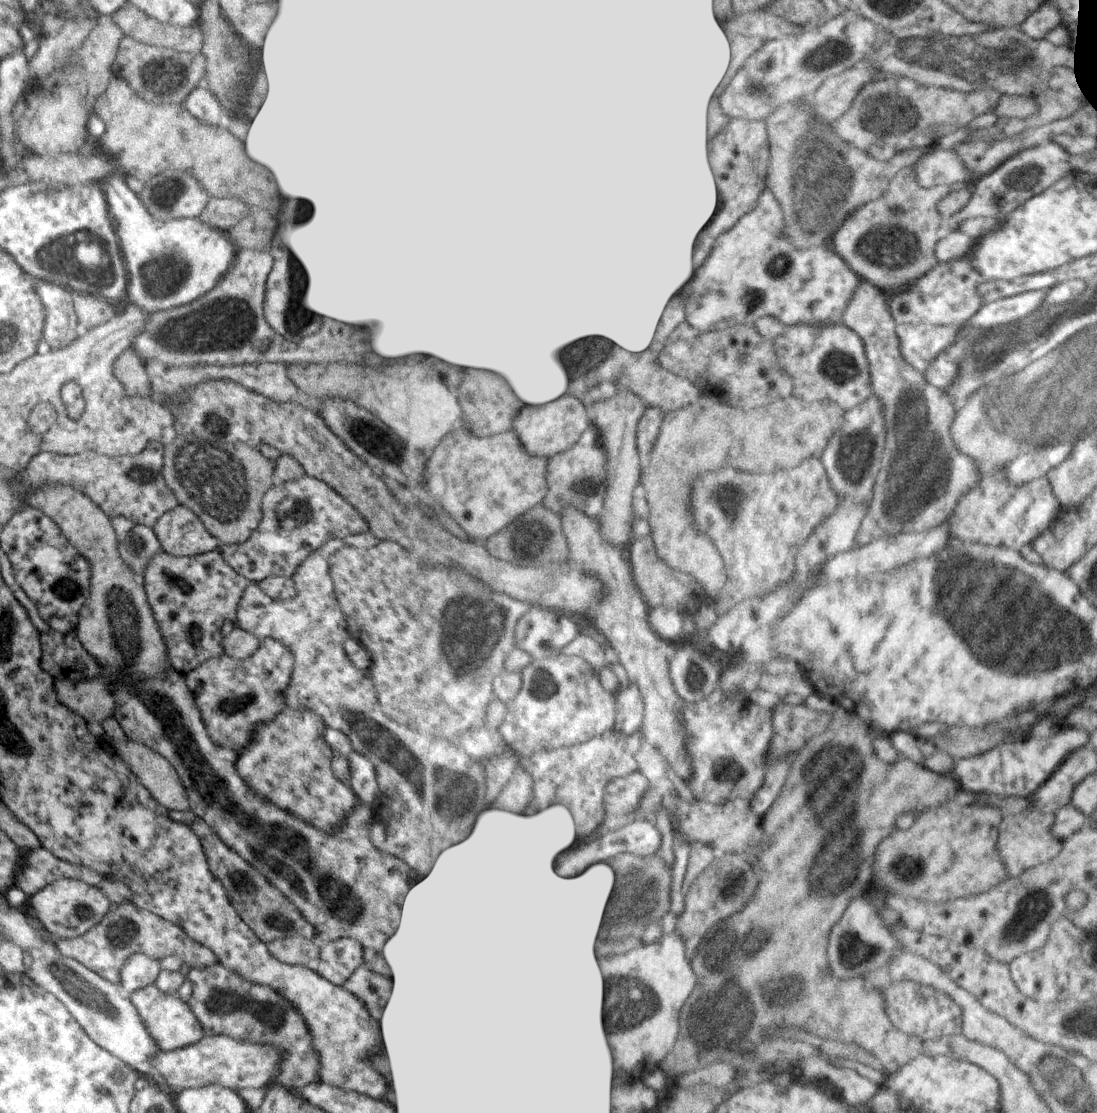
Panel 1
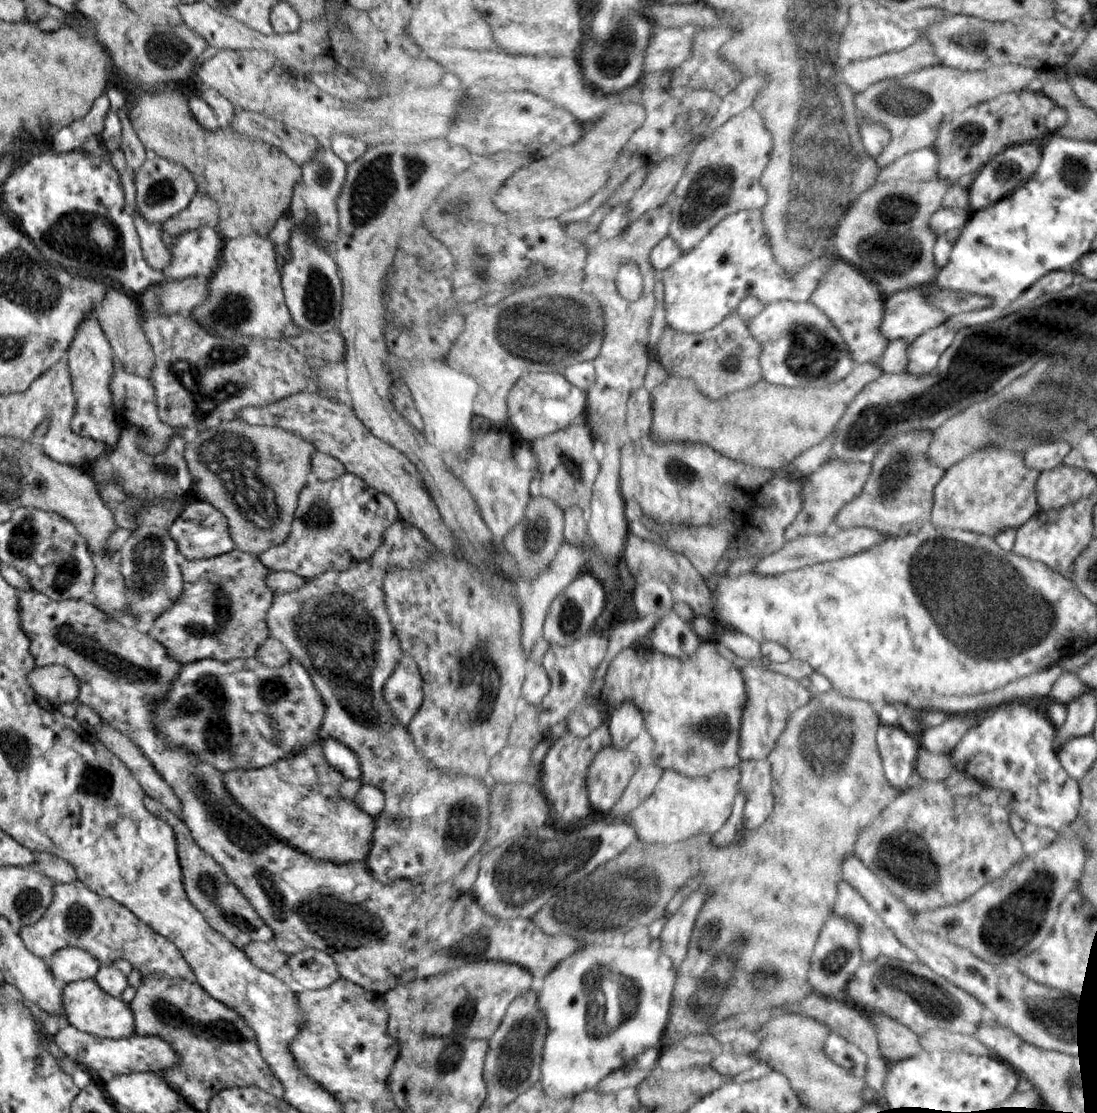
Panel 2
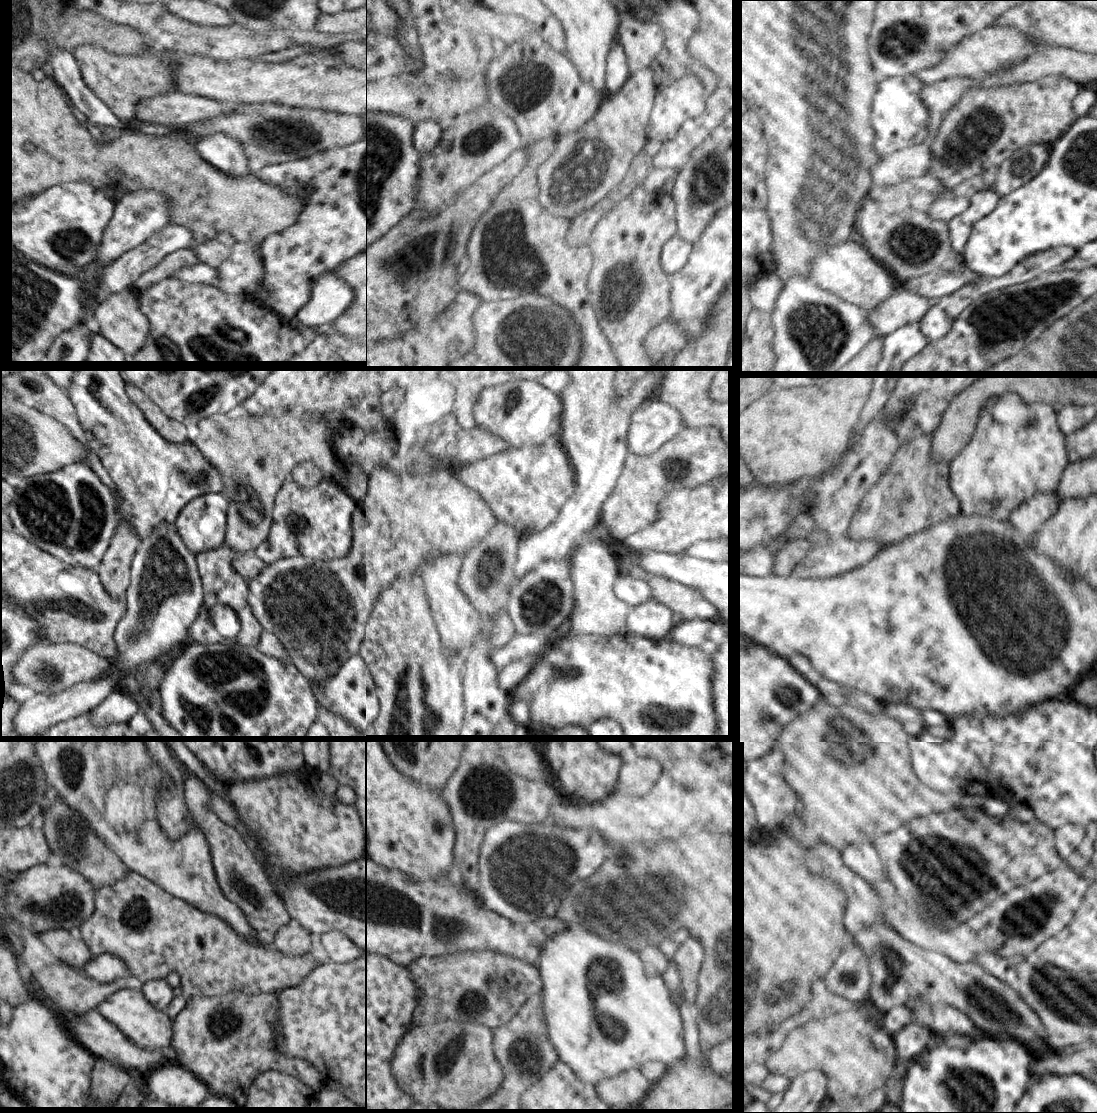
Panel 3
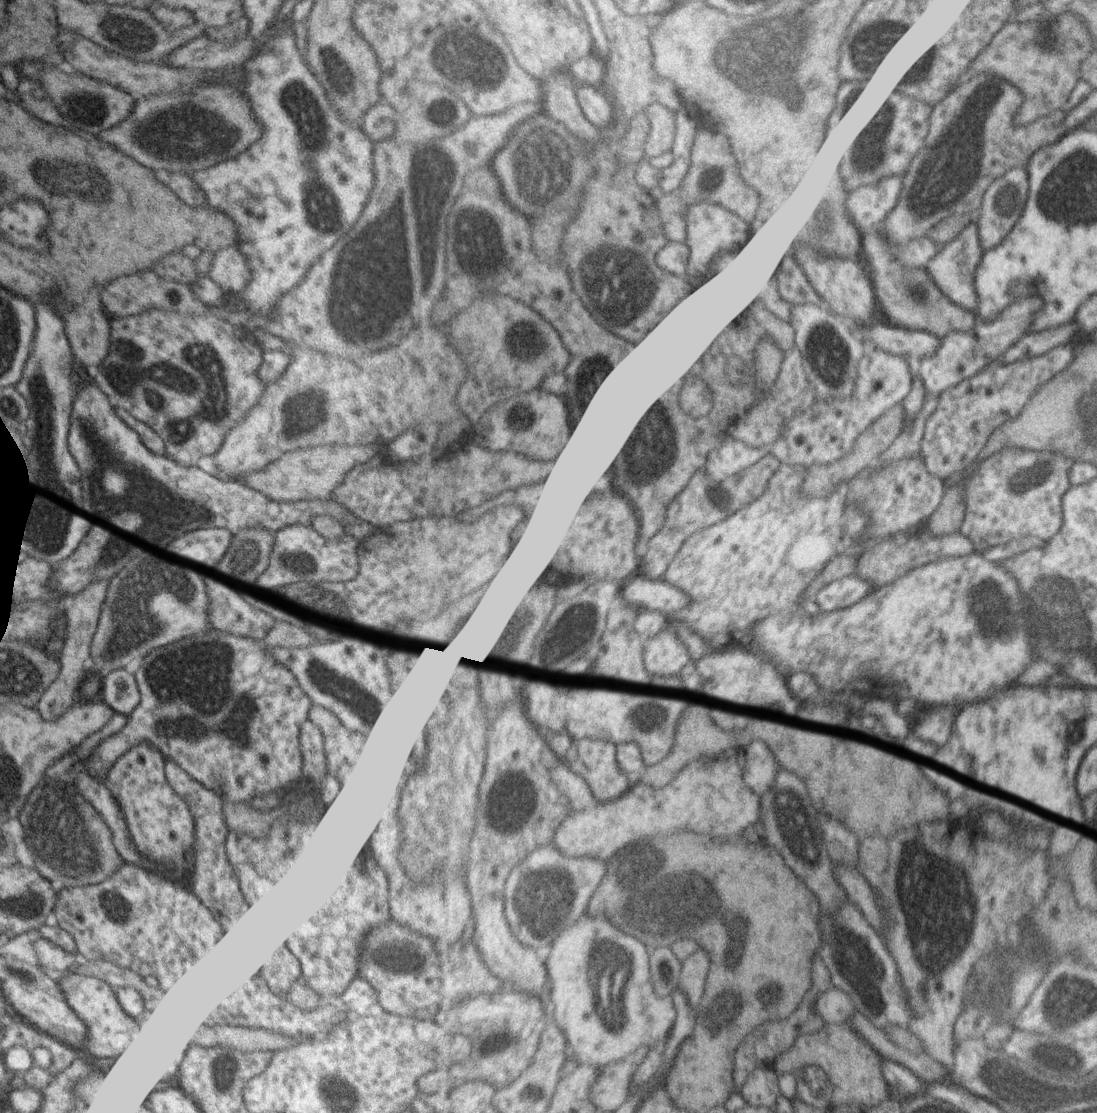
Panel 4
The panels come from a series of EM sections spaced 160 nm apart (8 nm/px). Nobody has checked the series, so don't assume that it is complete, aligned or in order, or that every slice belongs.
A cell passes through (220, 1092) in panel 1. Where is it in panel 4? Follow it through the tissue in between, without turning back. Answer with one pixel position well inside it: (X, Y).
(174, 1107)

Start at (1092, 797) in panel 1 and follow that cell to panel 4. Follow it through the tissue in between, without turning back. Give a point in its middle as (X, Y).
(1096, 770)

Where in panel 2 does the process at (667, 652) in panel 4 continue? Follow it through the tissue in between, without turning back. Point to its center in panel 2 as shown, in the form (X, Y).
(672, 636)

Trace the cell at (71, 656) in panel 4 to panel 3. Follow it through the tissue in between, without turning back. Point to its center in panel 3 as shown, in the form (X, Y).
(113, 570)

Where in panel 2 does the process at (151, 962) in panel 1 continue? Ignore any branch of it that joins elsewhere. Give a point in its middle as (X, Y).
(69, 966)

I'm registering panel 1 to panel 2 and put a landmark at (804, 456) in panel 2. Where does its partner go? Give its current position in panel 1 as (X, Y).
(822, 458)

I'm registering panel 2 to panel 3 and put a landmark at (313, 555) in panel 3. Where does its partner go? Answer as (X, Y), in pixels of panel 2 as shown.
(342, 561)

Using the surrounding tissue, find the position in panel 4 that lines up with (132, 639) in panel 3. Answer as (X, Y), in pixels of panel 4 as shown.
(108, 642)

